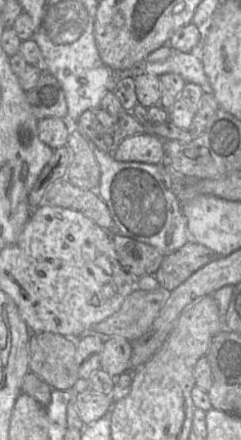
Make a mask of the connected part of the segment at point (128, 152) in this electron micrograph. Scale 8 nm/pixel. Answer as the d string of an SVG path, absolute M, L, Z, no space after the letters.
M136 134L125 138L112 153L117 161L161 164L164 140L155 134Z

